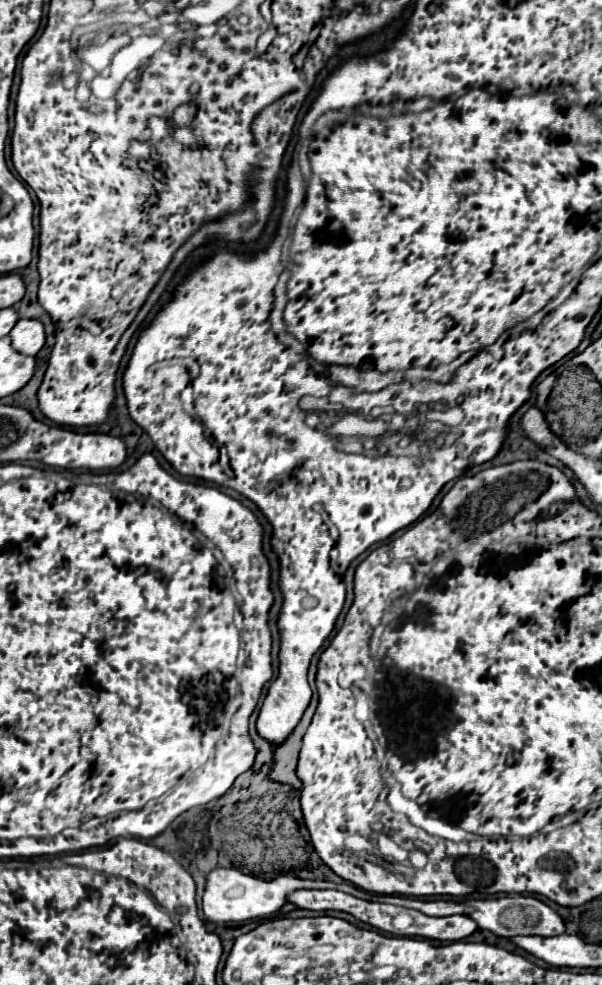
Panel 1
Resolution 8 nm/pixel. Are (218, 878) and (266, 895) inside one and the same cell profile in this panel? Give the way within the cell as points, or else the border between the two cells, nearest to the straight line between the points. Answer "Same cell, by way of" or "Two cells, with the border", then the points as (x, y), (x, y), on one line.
Same cell, by way of (252, 887)

